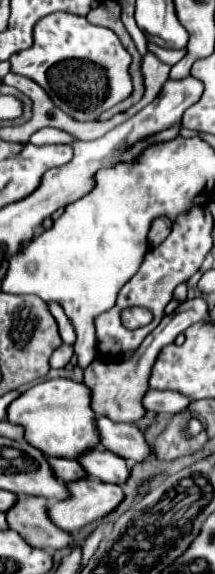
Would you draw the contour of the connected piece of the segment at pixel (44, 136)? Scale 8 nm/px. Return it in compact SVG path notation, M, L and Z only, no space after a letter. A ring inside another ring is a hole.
M41 129L41 131L31 135L31 143L33 145L57 145L57 143L71 145L75 141L77 139L73 139L67 131L57 131L57 129Z

